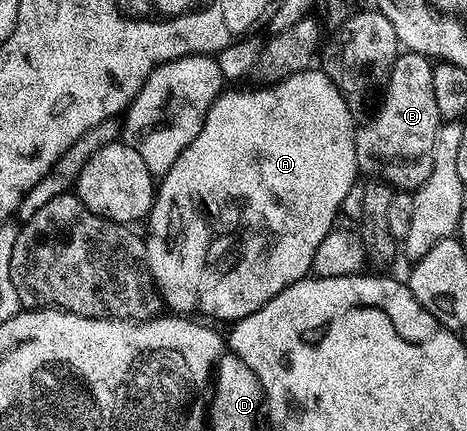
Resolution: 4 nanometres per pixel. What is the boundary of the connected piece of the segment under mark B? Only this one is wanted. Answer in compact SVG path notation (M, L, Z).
M401 51L396 57L392 71L386 77L388 89L384 92L384 105L376 112L376 117L369 124L356 128L356 166L368 178L375 178L396 190L415 190L430 178L432 169L432 151L434 150L434 134L438 134L441 118L438 105L434 102L434 64L429 57L417 52Z

